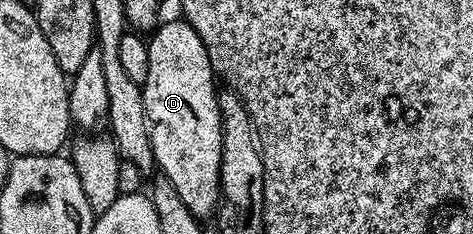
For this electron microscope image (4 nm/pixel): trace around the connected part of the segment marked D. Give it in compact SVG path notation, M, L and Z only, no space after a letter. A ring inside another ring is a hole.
M184 18L178 20L170 20L159 23L158 27L153 29L152 35L148 40L148 78L142 86L142 97L144 98L144 114L148 122L148 134L152 142L152 154L154 155L154 163L157 171L161 175L168 178L168 182L172 182L172 186L176 186L176 194L180 194L180 199L184 201L184 206L188 206L188 210L192 210L192 214L199 218L205 216L213 217L215 215L219 199L222 195L220 190L220 158L222 157L222 115L220 114L220 106L218 105L219 85L214 85L216 81L216 73L212 62L208 58L208 50L204 46L204 42L200 42L200 34L196 34L196 30Z

